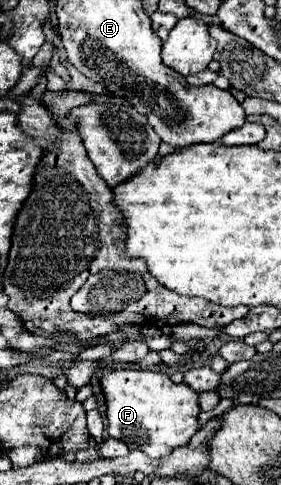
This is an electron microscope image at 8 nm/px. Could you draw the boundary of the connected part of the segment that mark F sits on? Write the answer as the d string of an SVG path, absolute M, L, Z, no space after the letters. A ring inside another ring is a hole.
M105 369L99 377L99 385L105 395L107 433L109 437L123 441L129 449L141 449L151 459L165 457L175 447L189 443L189 439L197 431L197 415L201 411L197 403L197 393L185 387L185 383L173 383L167 373L149 369Z

